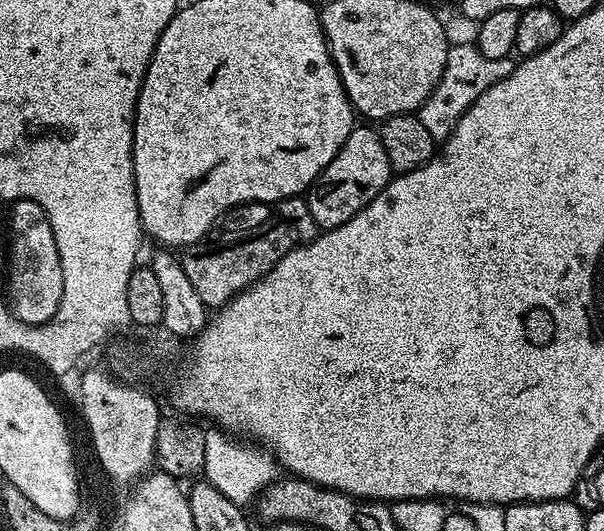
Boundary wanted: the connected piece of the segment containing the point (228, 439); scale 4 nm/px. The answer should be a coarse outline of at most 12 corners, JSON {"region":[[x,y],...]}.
{"region":[[205,433],[203,477],[241,508],[277,481],[270,450]]}

